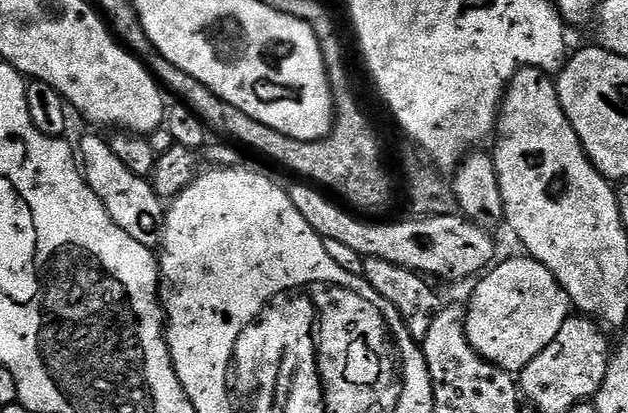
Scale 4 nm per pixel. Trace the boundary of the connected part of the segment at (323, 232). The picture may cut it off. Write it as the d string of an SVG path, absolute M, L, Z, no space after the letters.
M297 181L294 184L294 187L288 188L289 197L293 208L303 213L303 221L307 221L307 225L311 225L311 229L315 229L315 233L322 239L340 241L350 249L355 249L355 253L365 259L391 261L391 265L416 271L417 274L433 281L469 278L472 280L494 262L493 254L496 253L497 247L493 244L493 235L460 213L429 218L408 217L409 219L401 219L398 223L368 223L365 219L348 215L353 213L328 194L322 193L316 186L305 181Z

